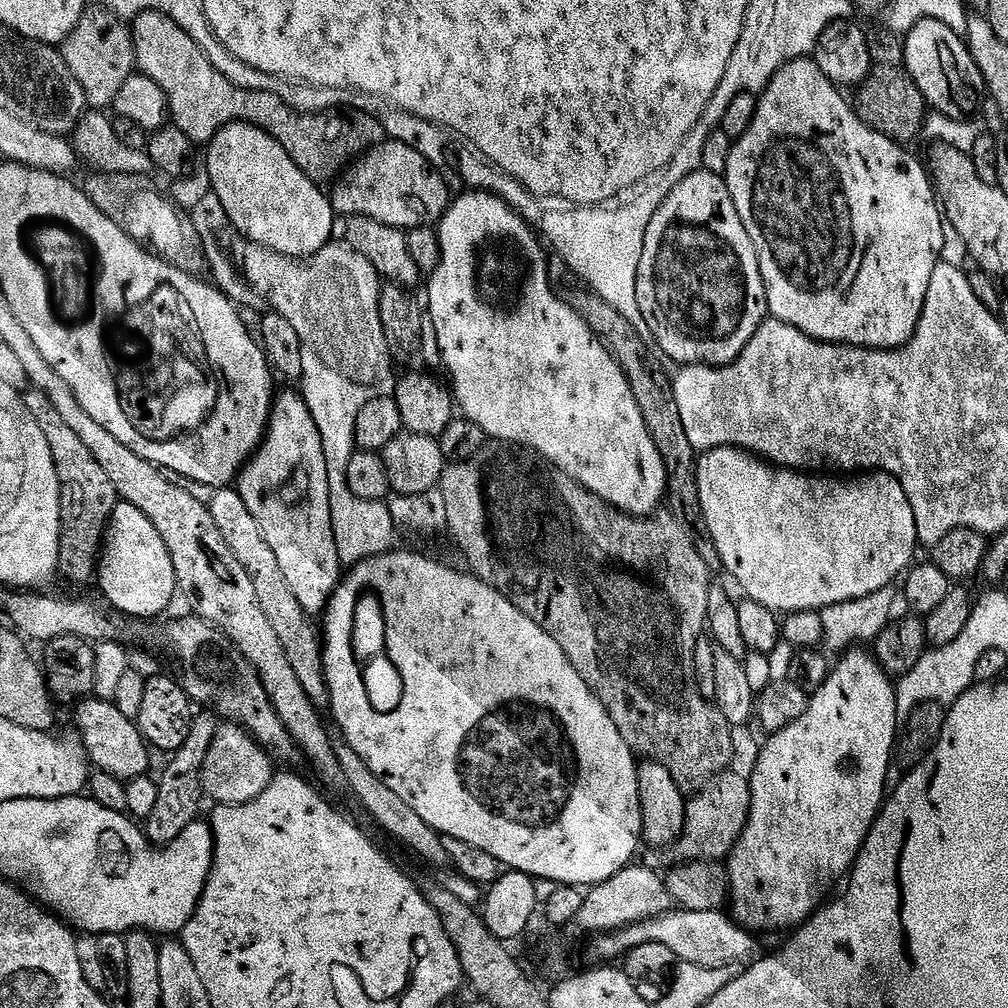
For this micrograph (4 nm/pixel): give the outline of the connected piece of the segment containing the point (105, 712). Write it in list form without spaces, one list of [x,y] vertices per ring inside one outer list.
[[[85,698],[79,701],[76,710],[76,724],[80,727],[79,739],[84,741],[89,761],[99,771],[114,774],[114,778],[125,782],[149,775],[150,745],[140,733],[136,721],[126,718],[126,714],[122,714],[122,710],[118,710],[118,706],[108,698]]]

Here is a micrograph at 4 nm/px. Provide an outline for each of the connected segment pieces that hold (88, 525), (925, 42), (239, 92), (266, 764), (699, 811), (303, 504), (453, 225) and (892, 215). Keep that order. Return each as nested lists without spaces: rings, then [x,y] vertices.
[[[32,390],[24,396],[24,405],[29,413],[36,417],[38,426],[42,426],[42,434],[46,434],[46,442],[50,442],[50,450],[54,458],[56,473],[60,476],[60,566],[61,577],[73,580],[76,584],[93,583],[98,572],[100,553],[104,542],[104,530],[108,527],[108,518],[118,503],[114,490],[114,482],[110,482],[106,470],[98,466],[98,458],[90,454],[90,449],[66,426],[64,419],[54,410],[50,398],[46,394]]]
[[[926,18],[908,31],[904,36],[903,67],[908,69],[910,78],[914,78],[918,90],[922,90],[933,113],[955,120],[972,120],[979,114],[984,100],[986,104],[982,70],[978,70],[965,37],[954,34],[946,22]]]
[[[143,12],[135,16],[130,27],[134,38],[136,66],[139,75],[154,78],[154,82],[158,82],[158,86],[162,86],[168,99],[171,123],[178,130],[182,130],[182,134],[186,134],[186,138],[190,138],[192,143],[197,146],[207,146],[228,124],[241,122],[253,124],[255,128],[260,128],[266,134],[273,136],[284,147],[286,154],[290,154],[290,158],[294,158],[296,165],[311,180],[332,182],[353,161],[363,156],[369,148],[383,144],[386,139],[382,122],[357,108],[326,112],[296,112],[278,94],[270,94],[262,90],[245,90],[234,86],[234,82],[230,82],[230,78],[226,78],[226,74],[222,74],[216,69],[214,62],[210,62],[210,58],[204,53],[202,46],[198,46],[198,42],[194,42],[194,38],[190,38],[190,34],[186,34],[186,30],[182,30],[182,26],[178,26],[178,22],[174,22],[166,14]]]
[[[231,722],[221,723],[201,772],[207,799],[216,804],[245,804],[258,798],[273,778],[272,764],[274,760],[268,749],[257,744],[247,730]]]
[[[731,770],[719,775],[707,788],[701,788],[686,803],[686,822],[684,823],[684,833],[671,845],[673,861],[688,864],[692,860],[714,860],[717,862],[727,861],[736,848],[738,838],[748,821],[750,806],[752,805],[752,785],[750,780],[740,778]]]
[[[299,391],[284,392],[281,396],[279,393],[275,397],[268,417],[268,431],[251,460],[244,465],[238,477],[238,489],[274,550],[290,588],[310,617],[319,617],[341,582],[342,565],[334,542],[334,526],[330,522],[330,482],[326,474],[326,454],[322,454],[322,434],[318,434],[318,426]]]
[[[468,190],[465,193],[465,196],[460,196],[457,200],[455,197],[449,203],[444,217],[438,221],[440,264],[427,277],[428,304],[426,300],[426,316],[430,321],[431,331],[432,328],[436,331],[434,339],[439,355],[444,355],[444,364],[452,375],[450,387],[459,411],[467,419],[478,422],[478,426],[482,426],[482,430],[493,441],[519,444],[535,450],[555,468],[561,468],[563,472],[570,474],[570,478],[574,478],[586,490],[598,494],[598,498],[602,498],[613,508],[629,512],[631,516],[653,515],[665,503],[668,475],[662,462],[662,454],[658,454],[658,446],[654,446],[654,438],[650,438],[650,430],[646,430],[642,410],[634,398],[634,390],[630,390],[630,382],[620,369],[619,362],[612,355],[609,345],[593,334],[579,312],[569,306],[567,299],[563,295],[556,296],[555,290],[552,289],[552,280],[548,277],[549,253],[541,237],[534,231],[533,225],[516,211],[513,205],[508,204],[501,196],[495,196],[493,192]]]
[[[815,59],[791,60],[787,66],[776,71],[768,87],[759,93],[754,122],[750,130],[746,130],[746,134],[733,143],[730,162],[723,177],[728,182],[734,206],[738,206],[738,218],[742,218],[742,226],[746,226],[746,234],[750,234],[756,247],[771,319],[786,322],[802,330],[802,334],[828,344],[852,344],[855,348],[901,348],[910,342],[922,318],[926,290],[930,290],[930,277],[942,262],[940,255],[946,220],[929,169],[925,165],[923,168],[919,158],[911,156],[907,147],[895,144],[890,138],[866,126],[849,97],[847,100],[843,95],[847,96],[835,82],[826,78],[826,74],[822,74]]]

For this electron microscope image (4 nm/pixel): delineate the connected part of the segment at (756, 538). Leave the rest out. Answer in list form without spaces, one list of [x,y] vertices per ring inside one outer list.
[[[714,448],[711,452],[703,453],[698,460],[700,466],[700,501],[702,514],[712,535],[714,546],[718,546],[718,554],[723,571],[728,571],[738,583],[744,587],[743,595],[754,602],[762,602],[777,614],[789,614],[798,611],[817,611],[836,603],[862,598],[864,595],[873,594],[883,587],[893,586],[913,567],[917,559],[916,548],[916,523],[914,510],[910,506],[910,498],[906,490],[894,479],[889,472],[868,470],[863,474],[809,474],[803,470],[779,467],[742,448]]]

